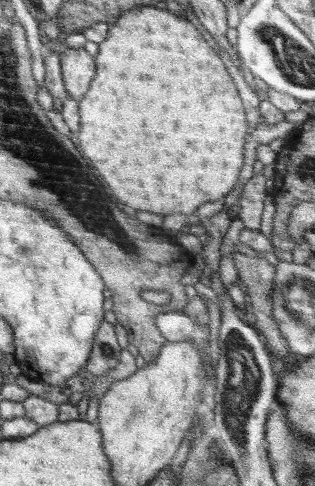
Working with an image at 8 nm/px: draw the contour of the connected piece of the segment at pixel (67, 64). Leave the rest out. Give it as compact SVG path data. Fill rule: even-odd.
M82 47L59 50L59 58L65 89L72 99L79 102L88 93L95 79L95 59L92 59Z

